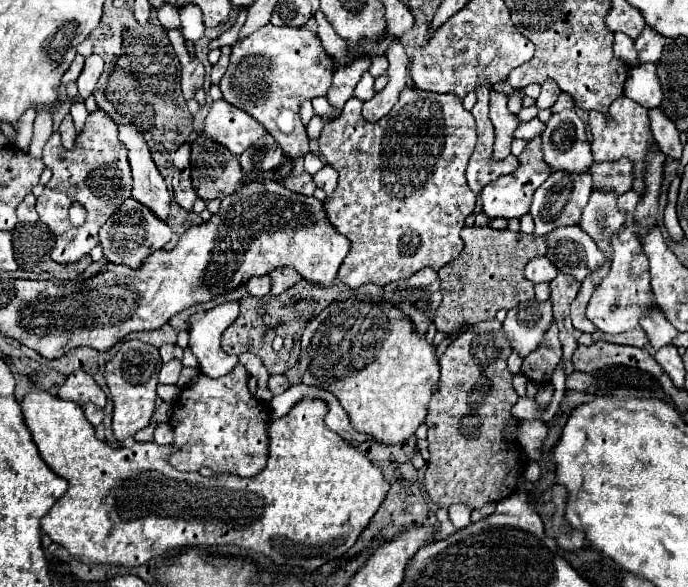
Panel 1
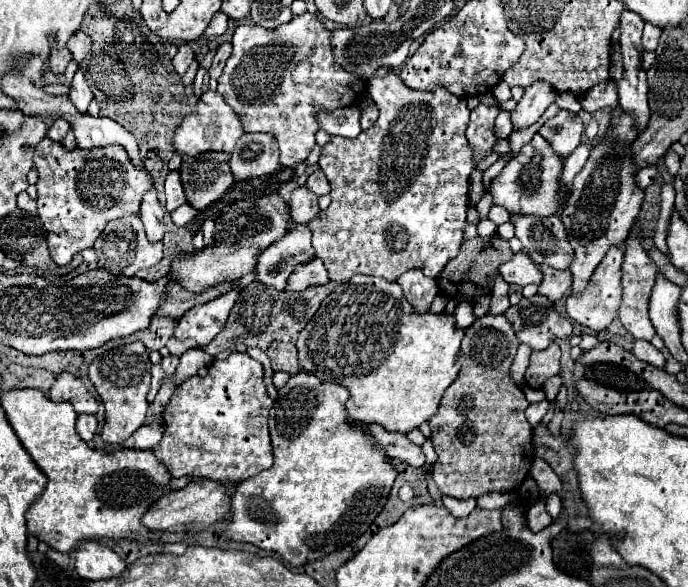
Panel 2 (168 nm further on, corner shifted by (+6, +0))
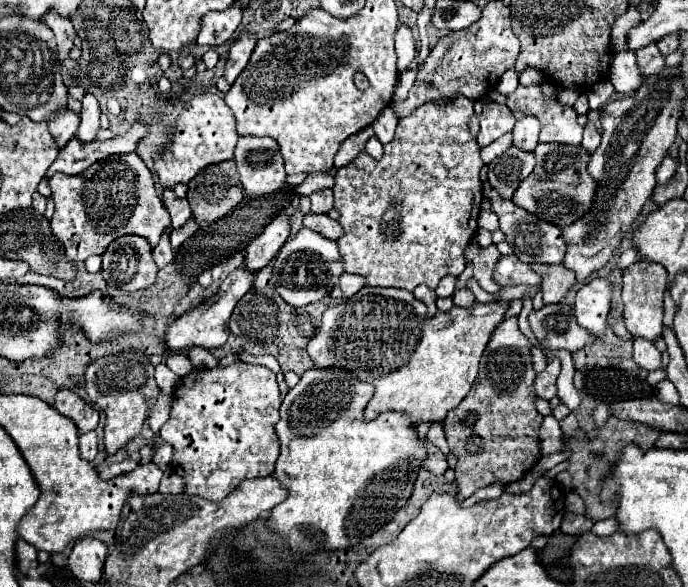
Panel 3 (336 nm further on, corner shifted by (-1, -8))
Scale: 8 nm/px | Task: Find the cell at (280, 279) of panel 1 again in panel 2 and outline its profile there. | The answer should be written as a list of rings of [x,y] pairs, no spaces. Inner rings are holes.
[[[319,257],[311,259],[311,263],[303,263],[303,267],[299,267],[299,271],[295,271],[295,275],[291,275],[291,279],[287,279],[287,291],[303,291],[309,285],[323,285],[329,281],[327,269],[323,265],[323,261]]]

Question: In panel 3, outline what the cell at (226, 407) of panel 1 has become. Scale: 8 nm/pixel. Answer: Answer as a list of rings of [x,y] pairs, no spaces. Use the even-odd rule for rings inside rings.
[[[236,361],[228,367],[194,369],[186,377],[182,377],[180,385],[174,391],[170,417],[162,425],[160,435],[174,447],[172,471],[184,479],[184,493],[218,503],[226,495],[230,495],[242,479],[272,475],[274,463],[280,455],[280,443],[274,431],[280,419],[280,403],[282,399],[276,375],[262,365]]]

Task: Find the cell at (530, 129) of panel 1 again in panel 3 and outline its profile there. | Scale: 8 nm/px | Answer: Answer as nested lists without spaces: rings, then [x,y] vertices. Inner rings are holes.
[[[456,97],[454,101],[446,105],[434,105],[434,103],[424,103],[418,107],[412,115],[404,117],[398,121],[396,127],[396,137],[392,143],[384,145],[384,157],[380,161],[372,159],[370,155],[362,153],[358,155],[350,165],[338,169],[336,173],[336,185],[334,185],[334,207],[340,211],[340,225],[344,227],[342,239],[338,239],[340,255],[344,259],[344,267],[348,273],[356,273],[368,279],[368,285],[372,287],[398,287],[412,291],[416,285],[424,283],[430,289],[438,285],[438,281],[446,275],[460,275],[466,267],[464,259],[464,249],[478,231],[478,213],[480,213],[480,169],[482,169],[482,159],[480,159],[480,147],[468,133],[468,117],[474,115],[474,101],[466,97]]]

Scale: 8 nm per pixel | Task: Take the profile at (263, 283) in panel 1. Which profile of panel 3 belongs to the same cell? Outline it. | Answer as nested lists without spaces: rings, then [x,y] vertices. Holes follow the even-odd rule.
[[[302,227],[296,235],[292,235],[286,241],[282,251],[274,259],[274,271],[272,271],[274,289],[292,307],[302,307],[324,299],[332,291],[332,287],[338,285],[342,273],[344,273],[344,263],[338,251],[338,243],[330,239],[322,239],[322,235],[306,227]]]

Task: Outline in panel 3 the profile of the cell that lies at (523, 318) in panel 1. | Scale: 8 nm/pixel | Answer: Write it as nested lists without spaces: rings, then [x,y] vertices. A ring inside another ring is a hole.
[[[546,305],[540,311],[532,311],[528,321],[536,339],[548,349],[578,351],[596,341],[594,335],[576,323],[570,305]]]

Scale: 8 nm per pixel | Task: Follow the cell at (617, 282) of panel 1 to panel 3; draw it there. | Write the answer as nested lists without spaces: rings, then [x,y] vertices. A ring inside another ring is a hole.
[[[594,277],[588,283],[584,283],[576,293],[574,303],[576,321],[594,337],[604,333],[606,315],[610,307],[612,307],[612,287],[606,279]]]

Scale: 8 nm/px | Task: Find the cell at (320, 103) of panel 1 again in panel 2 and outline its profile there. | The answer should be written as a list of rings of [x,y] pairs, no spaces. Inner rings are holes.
[[[357,105],[351,107],[341,107],[335,111],[327,109],[317,109],[315,119],[321,129],[325,129],[329,135],[341,135],[341,137],[357,137],[361,131],[359,125],[361,109]]]

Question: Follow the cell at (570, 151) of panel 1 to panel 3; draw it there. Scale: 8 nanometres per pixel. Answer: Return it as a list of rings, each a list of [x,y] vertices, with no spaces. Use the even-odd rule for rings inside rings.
[[[530,85],[506,95],[506,105],[516,119],[534,115],[540,119],[542,143],[570,143],[580,145],[582,127],[576,123],[576,111],[570,105],[558,103],[554,97],[544,97],[540,85]]]

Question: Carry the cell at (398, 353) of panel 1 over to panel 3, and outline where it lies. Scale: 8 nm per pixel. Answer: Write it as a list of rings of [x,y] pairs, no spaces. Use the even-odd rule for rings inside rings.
[[[364,287],[352,299],[346,299],[338,305],[330,305],[322,315],[322,327],[316,337],[308,343],[308,353],[314,359],[316,367],[340,367],[352,371],[362,381],[368,381],[376,387],[374,397],[370,399],[364,419],[372,421],[382,411],[404,411],[412,415],[412,423],[440,423],[446,419],[446,413],[458,407],[458,403],[468,395],[472,383],[478,377],[478,363],[486,341],[504,321],[506,309],[512,301],[492,301],[478,303],[468,307],[452,307],[446,311],[436,311],[434,317],[426,315],[422,301],[414,299],[410,291],[404,289],[378,289]]]

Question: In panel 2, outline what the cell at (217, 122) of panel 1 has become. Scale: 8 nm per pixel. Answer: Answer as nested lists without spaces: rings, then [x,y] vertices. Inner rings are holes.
[[[205,91],[197,103],[197,109],[191,115],[187,115],[175,131],[175,149],[185,155],[197,155],[203,151],[231,153],[243,133],[245,131],[239,123],[239,117],[231,111],[231,107],[227,107],[225,99],[217,91]]]

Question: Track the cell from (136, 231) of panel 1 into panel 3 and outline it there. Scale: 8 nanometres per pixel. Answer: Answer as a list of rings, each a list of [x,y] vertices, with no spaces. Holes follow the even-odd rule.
[[[124,235],[114,239],[102,255],[102,275],[108,285],[134,293],[154,283],[158,267],[144,237]]]

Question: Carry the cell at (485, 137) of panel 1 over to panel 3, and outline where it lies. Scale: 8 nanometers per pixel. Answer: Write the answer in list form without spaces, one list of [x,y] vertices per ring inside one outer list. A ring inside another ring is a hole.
[[[486,103],[480,113],[480,135],[478,145],[486,147],[498,137],[510,133],[514,129],[514,115],[504,103]]]

